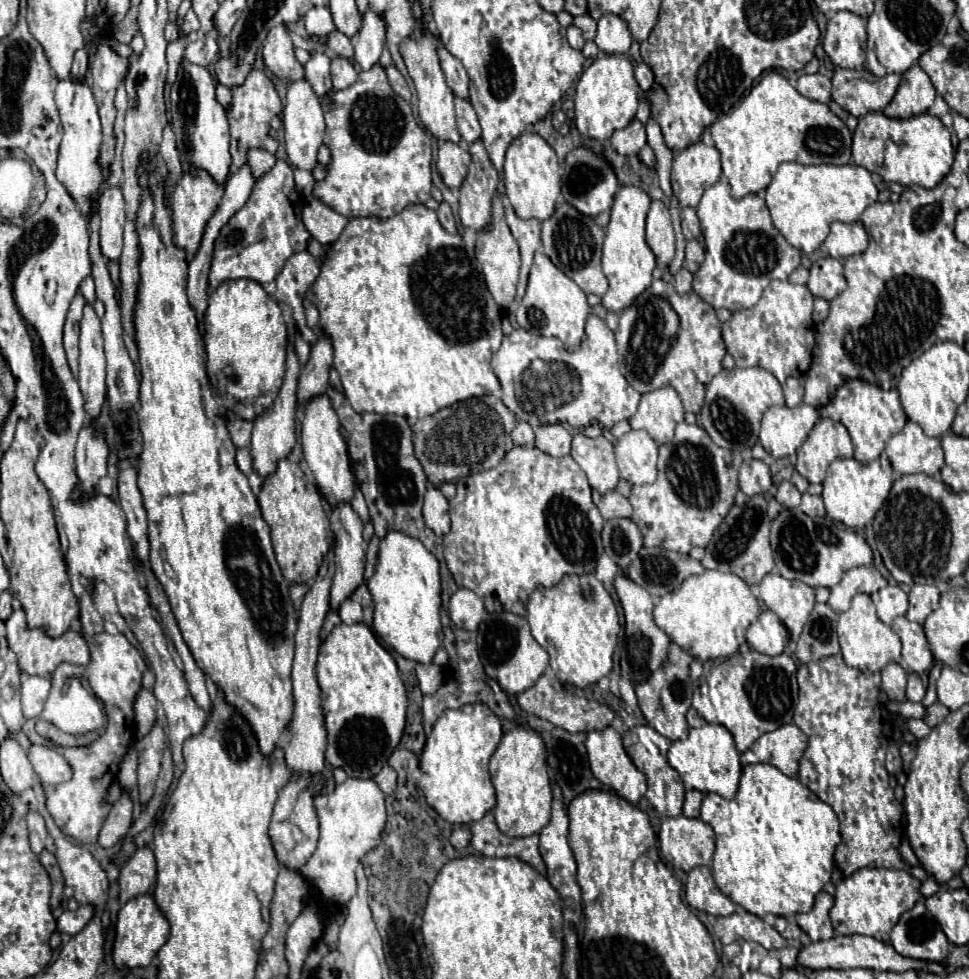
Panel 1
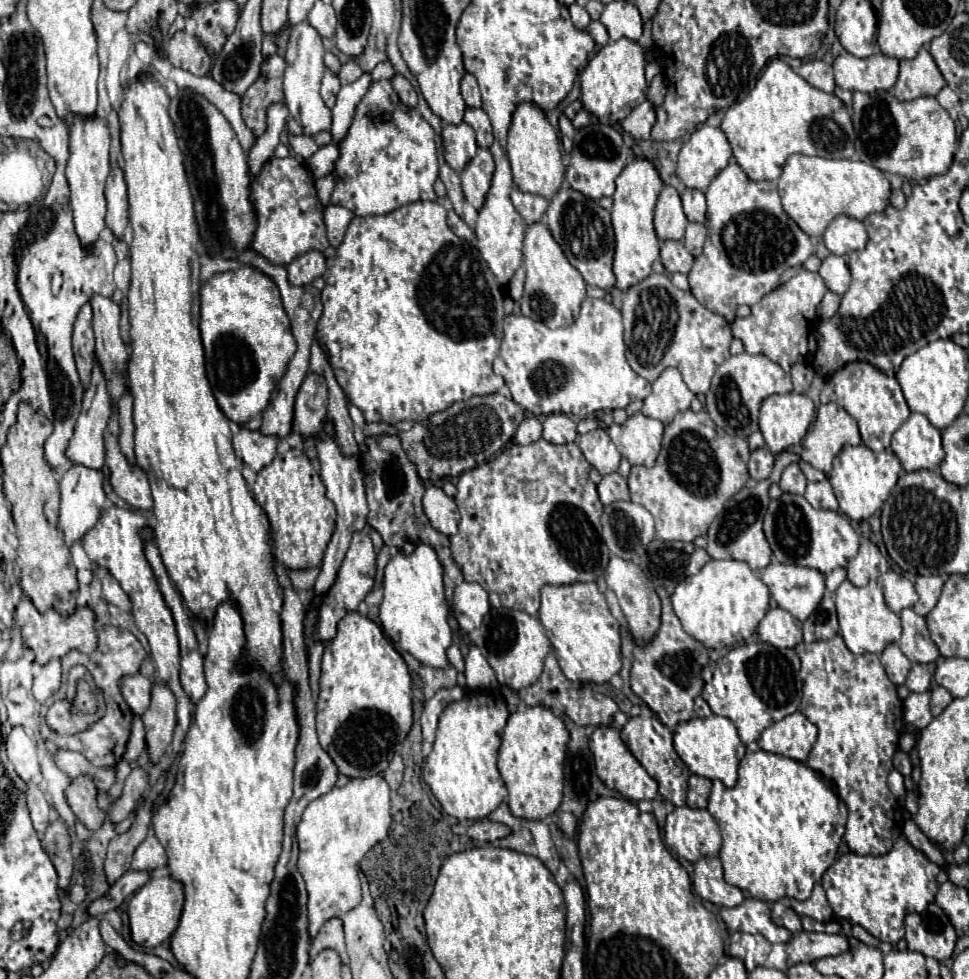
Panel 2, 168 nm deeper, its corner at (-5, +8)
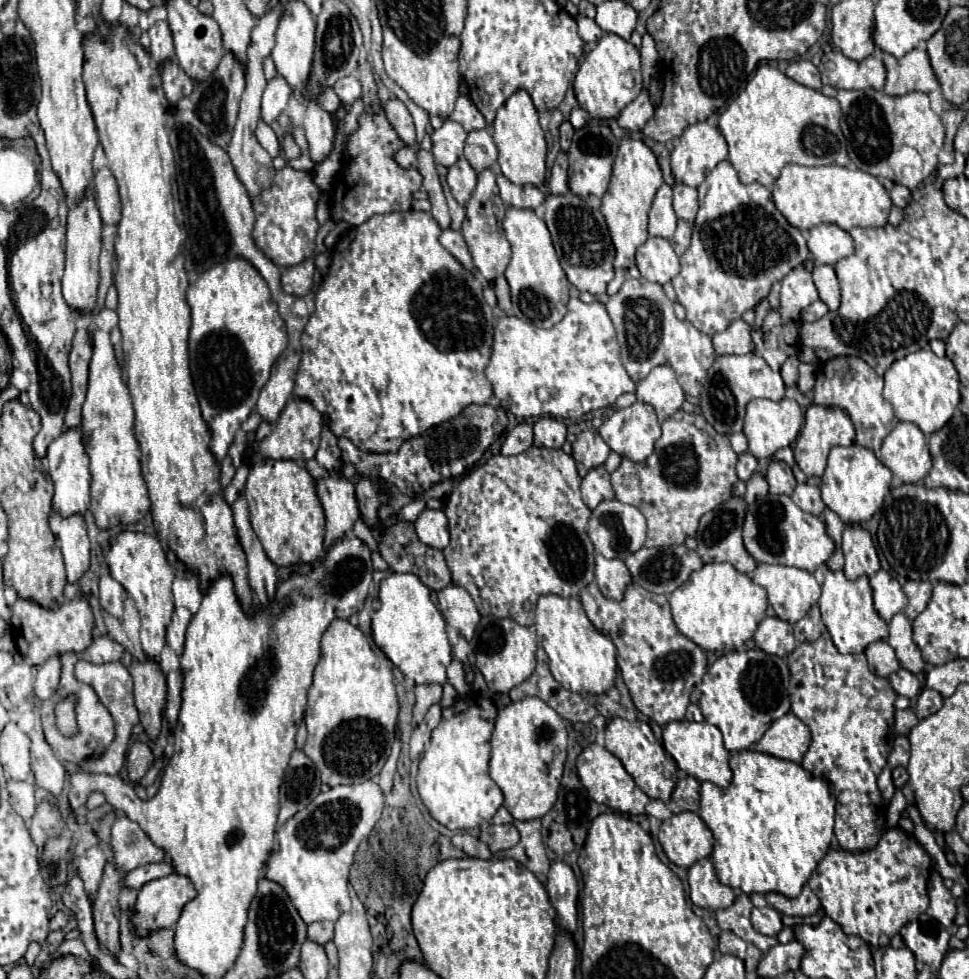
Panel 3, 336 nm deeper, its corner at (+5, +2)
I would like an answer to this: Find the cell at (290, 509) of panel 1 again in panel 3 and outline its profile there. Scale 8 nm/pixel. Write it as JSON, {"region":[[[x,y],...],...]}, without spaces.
{"region":[[[258,459],[252,463],[246,495],[250,499],[252,529],[274,565],[312,563],[324,553],[324,509],[312,475],[296,461]]]}

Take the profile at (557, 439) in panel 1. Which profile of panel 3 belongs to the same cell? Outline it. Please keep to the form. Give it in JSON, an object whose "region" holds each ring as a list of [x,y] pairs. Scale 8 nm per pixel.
{"region":[[[540,417],[534,423],[534,445],[560,449],[566,441],[566,425],[554,417]]]}

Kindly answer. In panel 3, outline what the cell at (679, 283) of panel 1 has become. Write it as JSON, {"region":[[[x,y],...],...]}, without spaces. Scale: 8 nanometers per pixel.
{"region":[[[648,237],[644,245],[638,247],[636,251],[636,268],[640,271],[636,275],[628,275],[627,279],[648,279],[654,283],[668,283],[674,275],[680,273],[680,259],[674,253],[672,245],[668,239],[660,237]]]}

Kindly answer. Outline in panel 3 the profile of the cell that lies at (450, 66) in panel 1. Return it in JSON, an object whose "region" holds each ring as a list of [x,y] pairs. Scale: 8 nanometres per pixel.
{"region":[[[460,95],[456,101],[454,111],[450,113],[450,119],[458,121],[466,131],[478,131],[478,129],[486,129],[486,121],[484,115],[478,111],[478,107],[470,101],[470,97]]]}

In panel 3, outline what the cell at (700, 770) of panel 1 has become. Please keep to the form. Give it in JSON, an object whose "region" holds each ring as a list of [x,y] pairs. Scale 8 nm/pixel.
{"region":[[[672,721],[664,727],[662,733],[664,749],[676,759],[678,767],[692,775],[698,781],[710,781],[718,787],[728,787],[732,781],[732,771],[728,767],[730,753],[724,749],[722,733],[718,727],[710,725],[708,721],[696,723],[696,721]]]}

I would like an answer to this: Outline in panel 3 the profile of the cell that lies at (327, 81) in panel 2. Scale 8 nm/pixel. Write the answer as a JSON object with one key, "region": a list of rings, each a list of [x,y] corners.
{"region":[[[310,99],[306,103],[304,131],[308,139],[308,155],[314,165],[320,165],[334,149],[334,125],[332,117],[320,107],[318,99]]]}

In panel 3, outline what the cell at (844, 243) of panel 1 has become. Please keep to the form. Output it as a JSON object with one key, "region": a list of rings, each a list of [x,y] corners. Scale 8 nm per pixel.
{"region":[[[822,223],[810,229],[808,249],[816,263],[834,265],[836,261],[852,255],[854,243],[848,231],[832,223]]]}

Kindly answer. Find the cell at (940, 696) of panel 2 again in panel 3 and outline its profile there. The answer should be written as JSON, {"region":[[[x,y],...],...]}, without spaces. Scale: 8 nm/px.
{"region":[[[924,687],[918,695],[918,701],[916,701],[916,717],[924,719],[924,717],[936,713],[942,707],[942,701],[944,701],[944,697],[938,691]]]}

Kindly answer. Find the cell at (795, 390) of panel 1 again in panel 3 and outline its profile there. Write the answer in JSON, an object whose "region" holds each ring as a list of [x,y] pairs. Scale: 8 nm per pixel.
{"region":[[[794,355],[792,359],[786,359],[786,363],[782,365],[780,375],[782,375],[782,379],[784,379],[786,387],[796,385],[796,381],[798,381],[798,365],[800,365],[800,359],[798,359],[796,355]]]}

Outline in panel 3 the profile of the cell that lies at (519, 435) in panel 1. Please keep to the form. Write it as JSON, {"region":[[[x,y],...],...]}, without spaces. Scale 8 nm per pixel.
{"region":[[[518,423],[512,431],[506,433],[506,439],[502,443],[504,455],[518,455],[532,447],[532,425],[530,423]]]}

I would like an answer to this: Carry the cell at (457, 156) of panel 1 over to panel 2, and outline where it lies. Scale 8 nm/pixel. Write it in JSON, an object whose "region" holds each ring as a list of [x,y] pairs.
{"region":[[[464,121],[460,125],[446,125],[442,131],[442,143],[444,159],[456,173],[468,165],[478,149],[475,132]]]}

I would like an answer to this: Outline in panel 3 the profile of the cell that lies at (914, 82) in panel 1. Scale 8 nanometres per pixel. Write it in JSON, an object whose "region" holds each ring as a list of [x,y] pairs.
{"region":[[[916,47],[914,51],[906,53],[902,59],[882,53],[882,61],[888,71],[884,93],[906,95],[910,91],[930,93],[938,89],[938,79],[932,71],[932,65],[924,47]]]}

